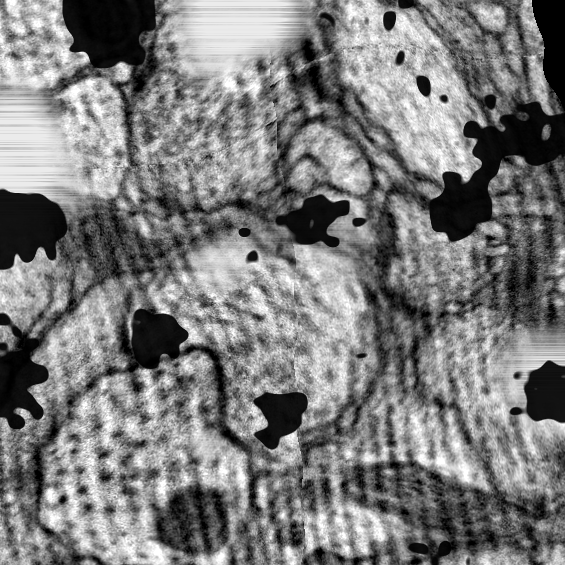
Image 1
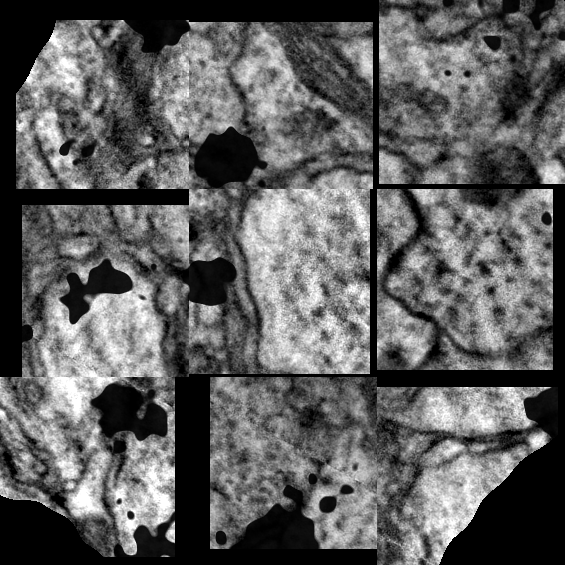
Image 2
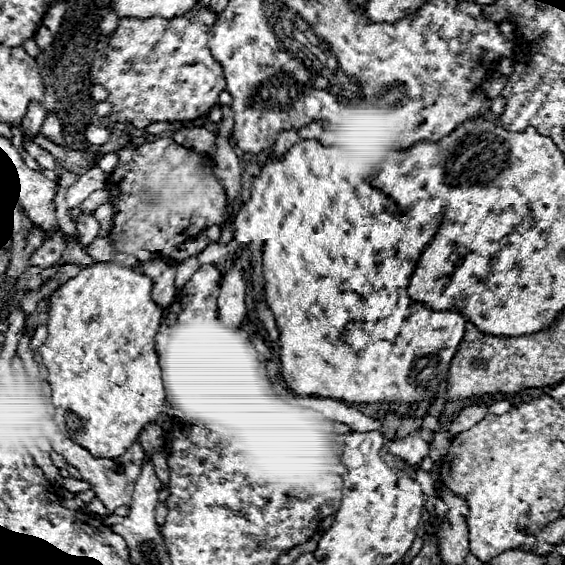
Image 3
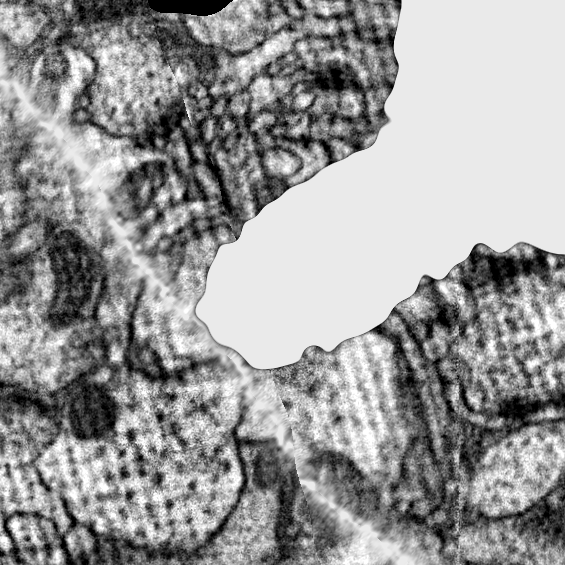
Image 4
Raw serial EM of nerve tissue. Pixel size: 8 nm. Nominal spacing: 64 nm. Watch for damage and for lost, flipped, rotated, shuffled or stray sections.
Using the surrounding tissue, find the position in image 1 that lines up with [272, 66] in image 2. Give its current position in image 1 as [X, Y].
[439, 454]

